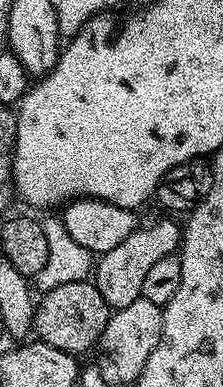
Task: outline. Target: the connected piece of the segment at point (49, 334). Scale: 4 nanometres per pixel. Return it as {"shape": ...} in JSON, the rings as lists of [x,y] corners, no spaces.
{"shape":[[[89,279],[68,282],[56,286],[37,301],[34,310],[33,335],[41,343],[71,354],[86,352],[93,344],[97,345],[102,338],[106,323],[110,321],[112,309],[100,298],[100,290]]]}

